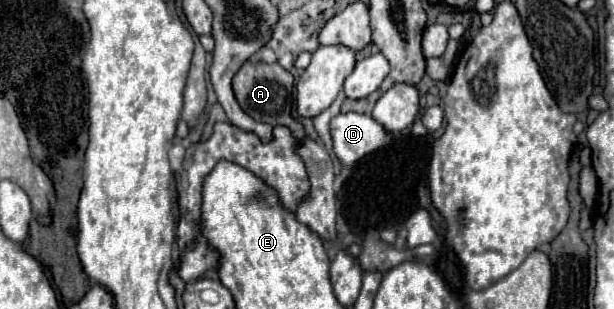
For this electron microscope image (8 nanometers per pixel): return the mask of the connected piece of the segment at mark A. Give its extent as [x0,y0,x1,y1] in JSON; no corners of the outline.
[233,61,307,141]

